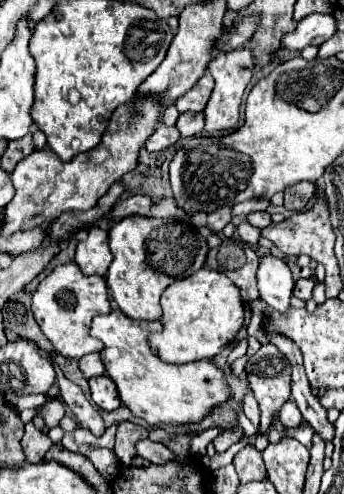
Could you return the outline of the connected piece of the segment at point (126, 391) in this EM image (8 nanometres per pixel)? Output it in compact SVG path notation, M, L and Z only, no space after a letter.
M114 309L110 315L98 315L92 321L92 335L98 337L104 343L104 351L100 353L106 365L106 375L100 375L96 379L90 379L90 393L92 393L92 401L104 409L104 411L114 411L120 407L120 399L122 403L132 411L132 415L142 417L148 425L190 425L190 423L200 423L204 417L208 417L214 409L214 405L218 407L220 403L226 403L232 397L232 389L226 381L224 369L216 367L212 359L204 359L204 361L192 361L192 363L182 363L182 365L174 365L174 363L164 363L158 355L154 355L150 351L148 345L148 335L152 331L162 331L162 323L160 321L152 321L152 323L136 323L134 319L128 319L120 309Z

